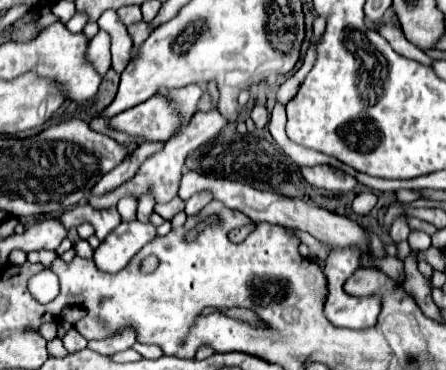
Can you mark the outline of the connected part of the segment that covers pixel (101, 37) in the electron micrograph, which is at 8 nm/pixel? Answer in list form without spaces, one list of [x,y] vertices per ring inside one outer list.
[[[100,30],[92,38],[90,48],[88,48],[88,60],[102,76],[108,72],[108,68],[110,68],[110,36],[108,36],[108,32]]]

